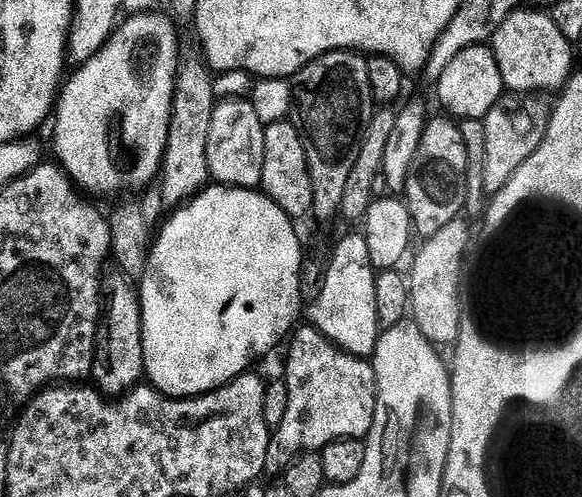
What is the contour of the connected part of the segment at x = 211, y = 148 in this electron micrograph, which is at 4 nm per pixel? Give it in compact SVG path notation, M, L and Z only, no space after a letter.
M218 100L211 115L210 130L207 138L207 167L209 176L218 185L227 185L231 189L257 189L263 179L263 139L264 123L255 115L252 100L223 101Z

